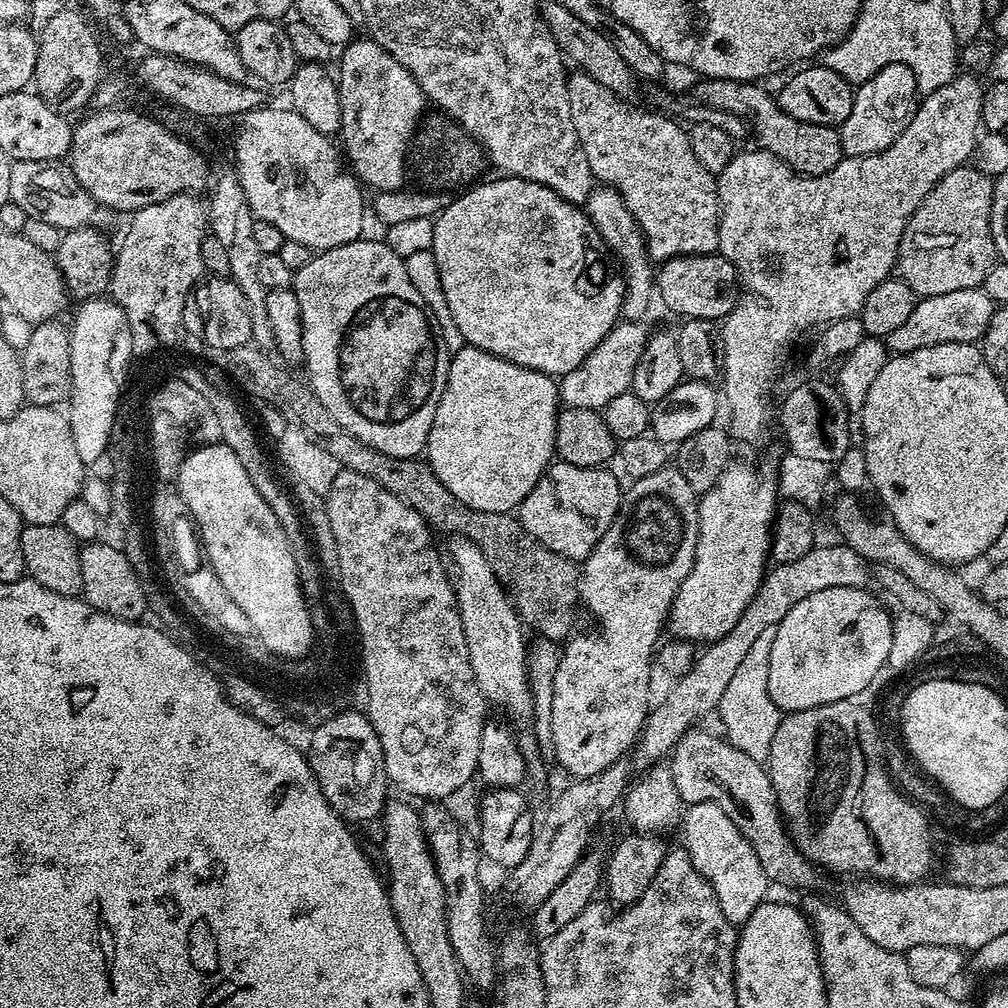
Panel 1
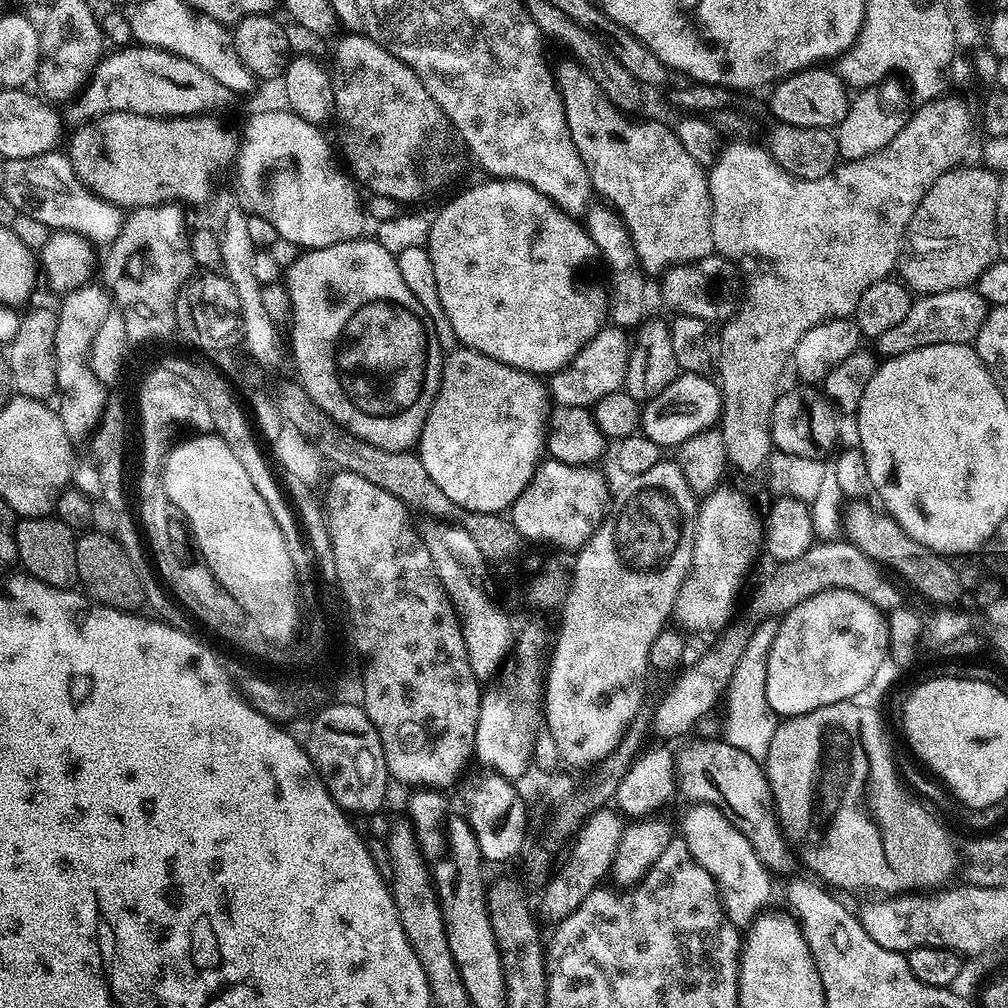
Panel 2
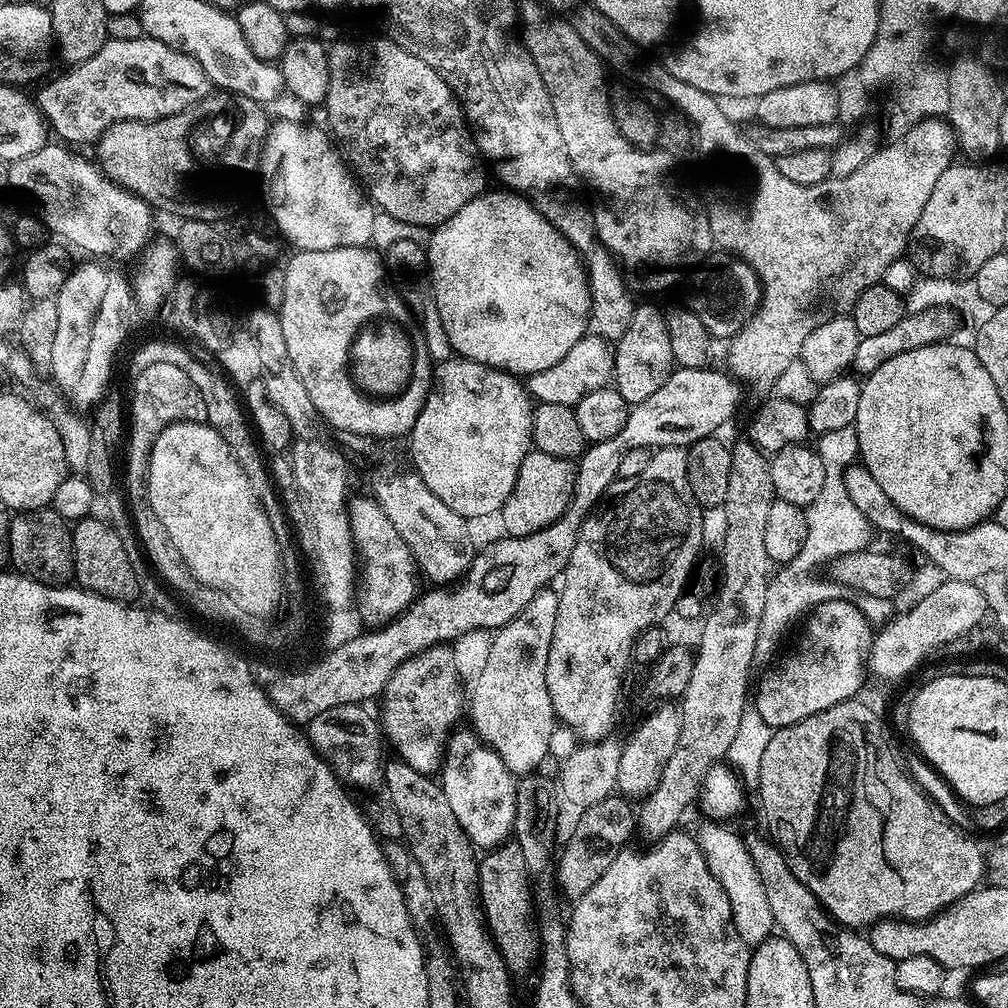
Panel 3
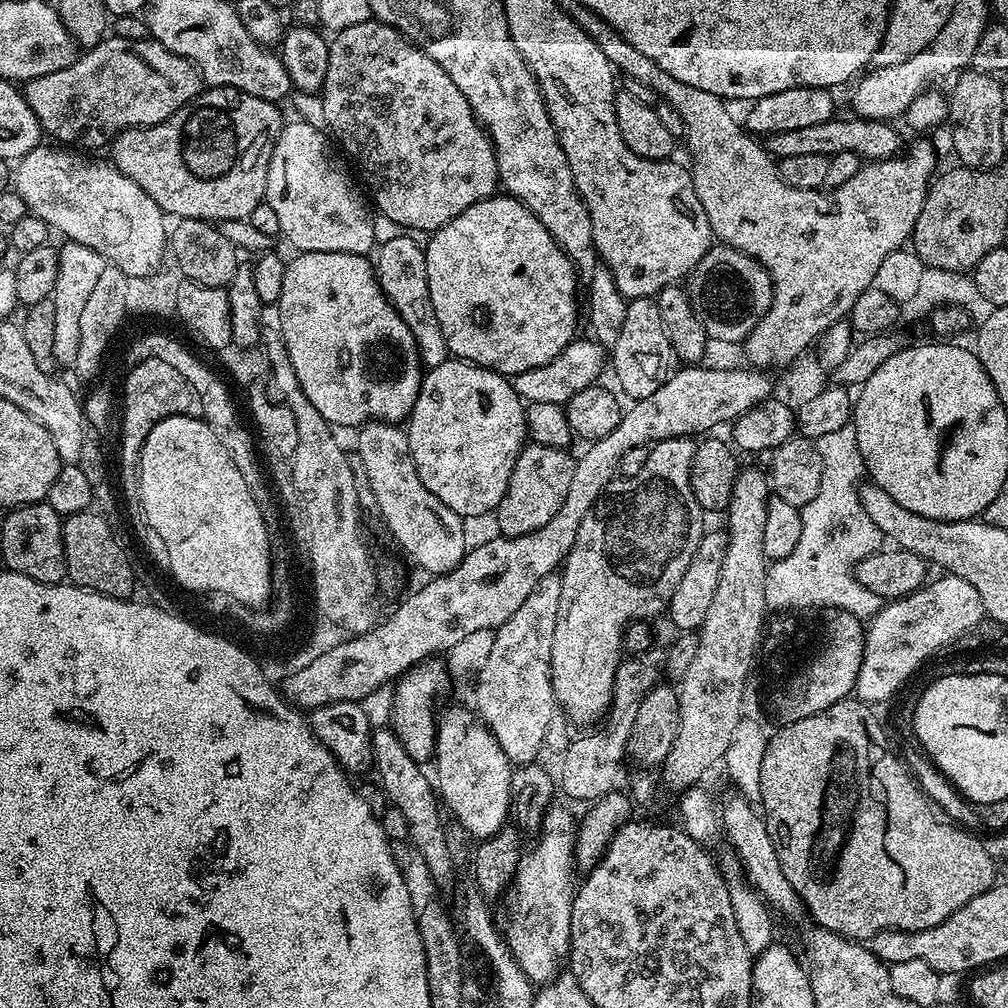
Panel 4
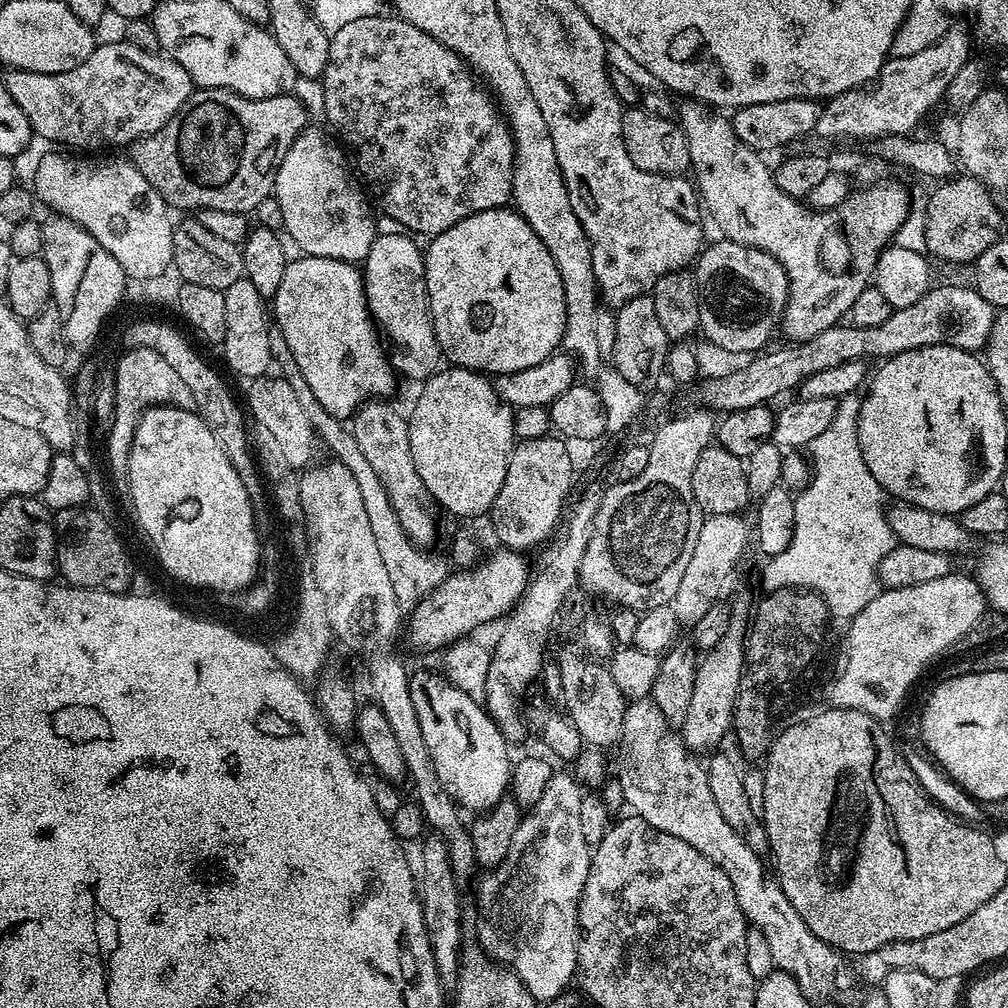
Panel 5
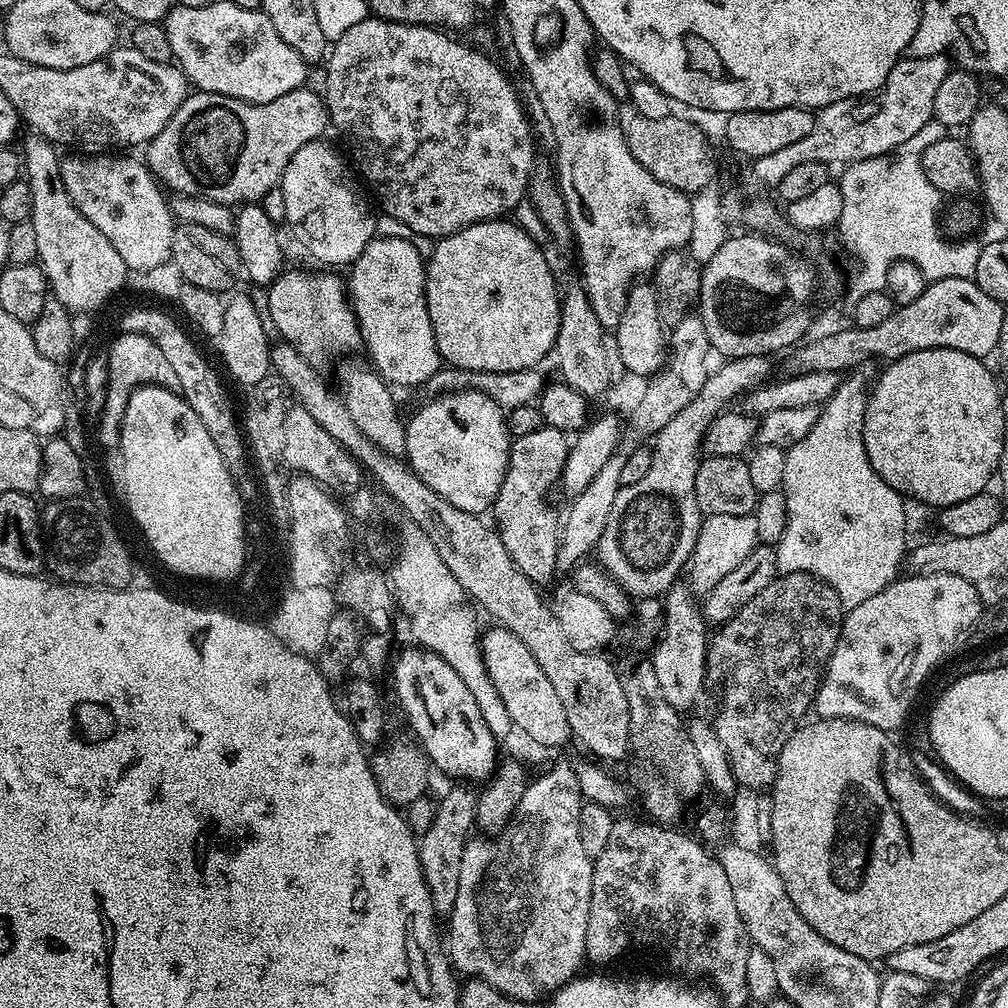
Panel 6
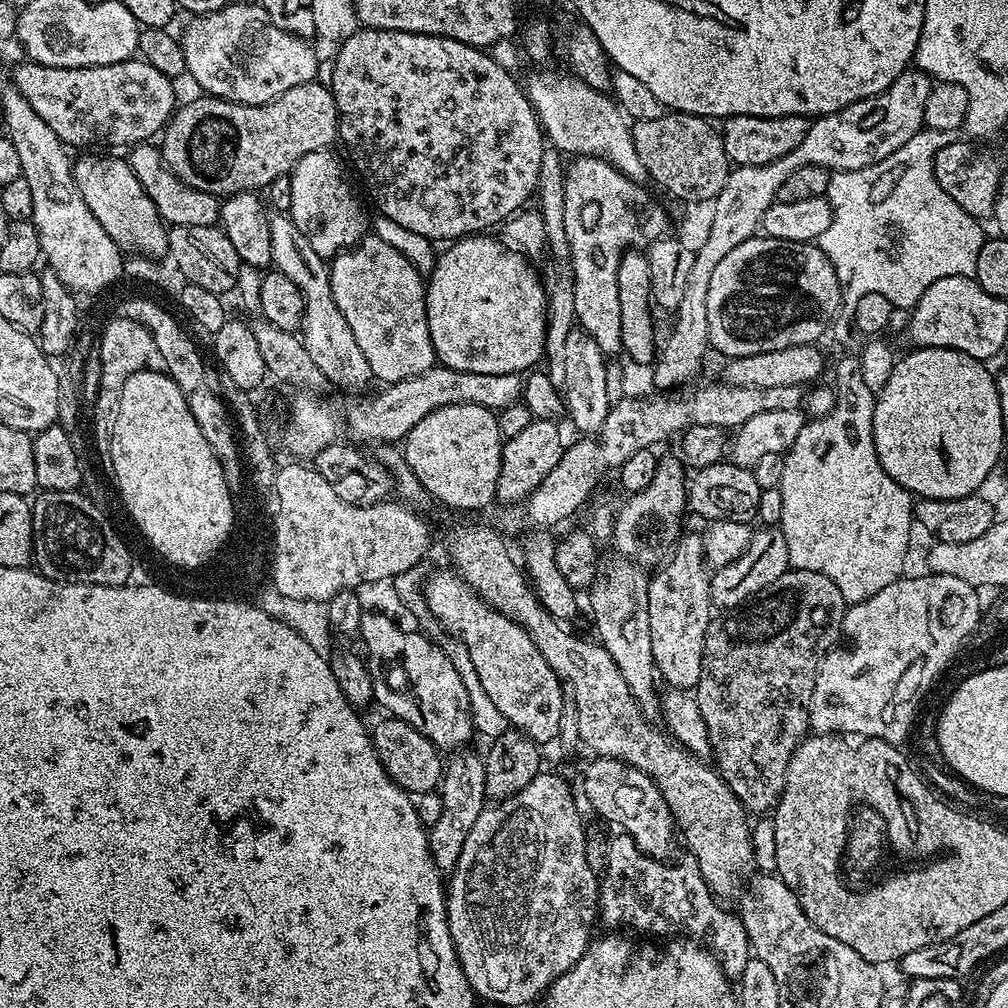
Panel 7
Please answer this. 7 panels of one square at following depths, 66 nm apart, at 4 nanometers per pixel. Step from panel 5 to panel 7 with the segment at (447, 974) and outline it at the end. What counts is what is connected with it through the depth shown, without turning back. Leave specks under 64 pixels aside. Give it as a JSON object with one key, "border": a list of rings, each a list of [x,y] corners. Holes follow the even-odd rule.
{"border":[[[465,746],[447,757],[438,789],[442,798],[442,814],[438,817],[438,822],[434,822],[434,826],[428,829],[428,849],[436,868],[442,874],[451,874],[455,870],[462,846],[489,799],[486,794],[484,757],[479,751],[471,752],[470,749],[471,747]]]}

